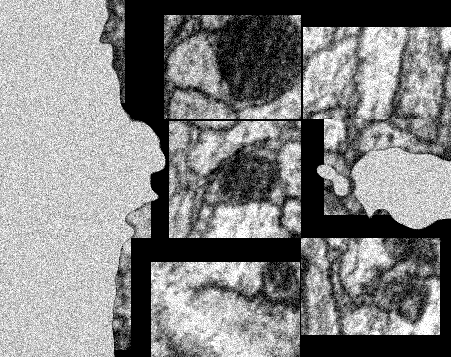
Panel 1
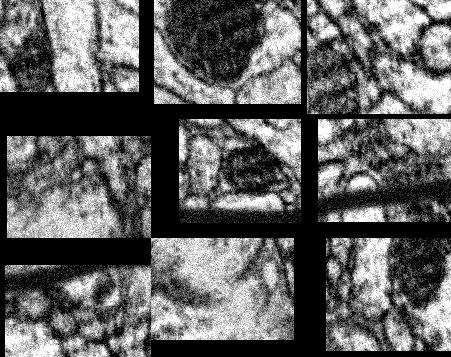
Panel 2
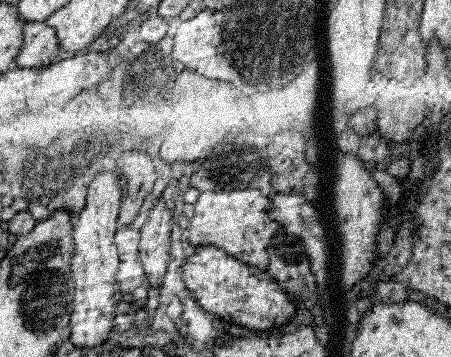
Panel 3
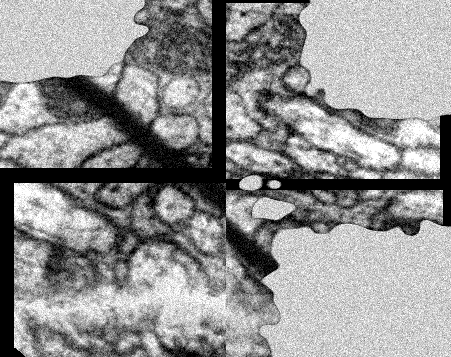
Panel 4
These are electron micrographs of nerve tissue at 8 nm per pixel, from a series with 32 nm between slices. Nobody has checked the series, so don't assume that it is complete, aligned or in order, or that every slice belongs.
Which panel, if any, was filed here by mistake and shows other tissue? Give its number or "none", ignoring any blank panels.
none

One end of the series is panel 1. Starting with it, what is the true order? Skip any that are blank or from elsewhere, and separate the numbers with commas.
1, 4, 3, 2

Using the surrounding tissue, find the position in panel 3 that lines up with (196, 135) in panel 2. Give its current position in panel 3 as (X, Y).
(298, 133)

